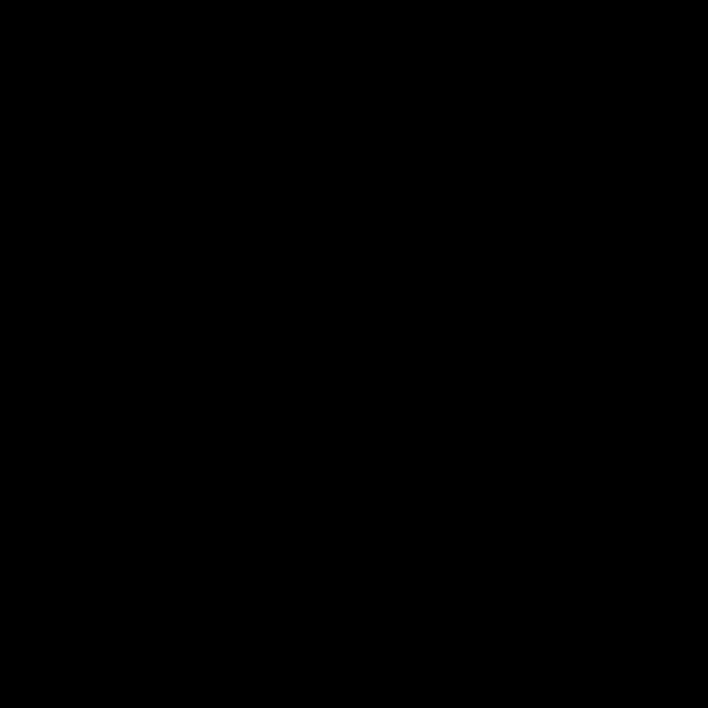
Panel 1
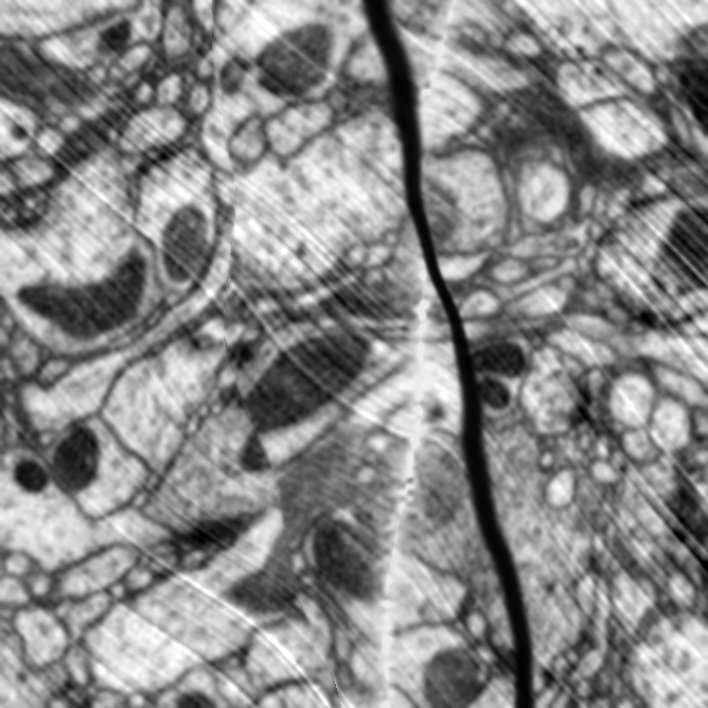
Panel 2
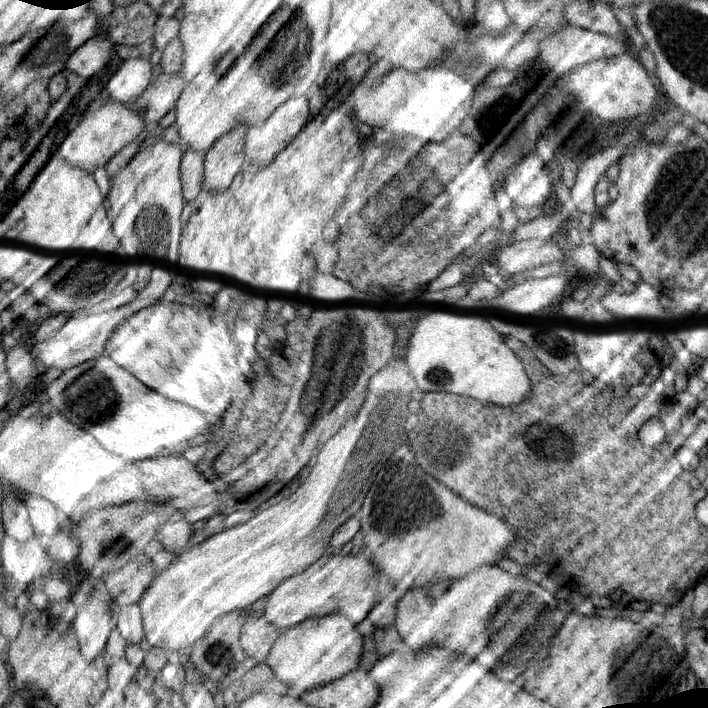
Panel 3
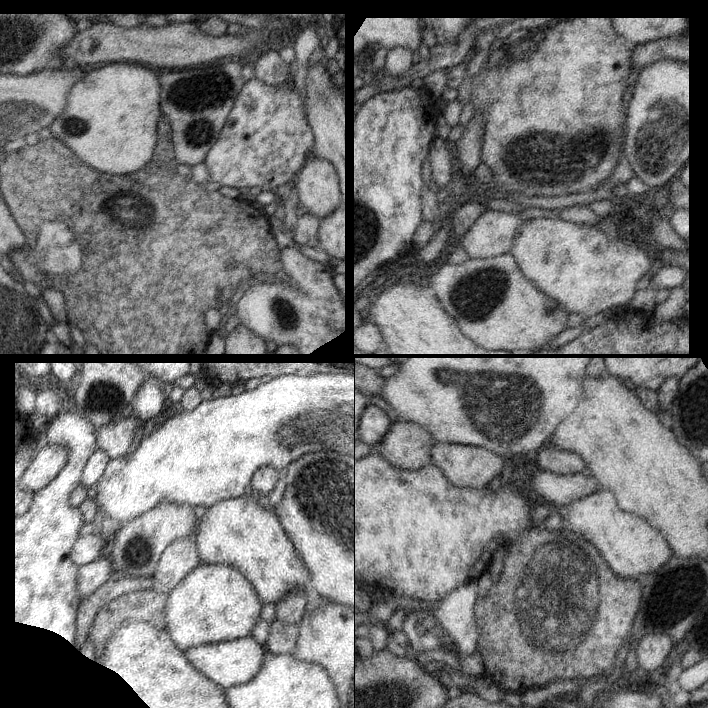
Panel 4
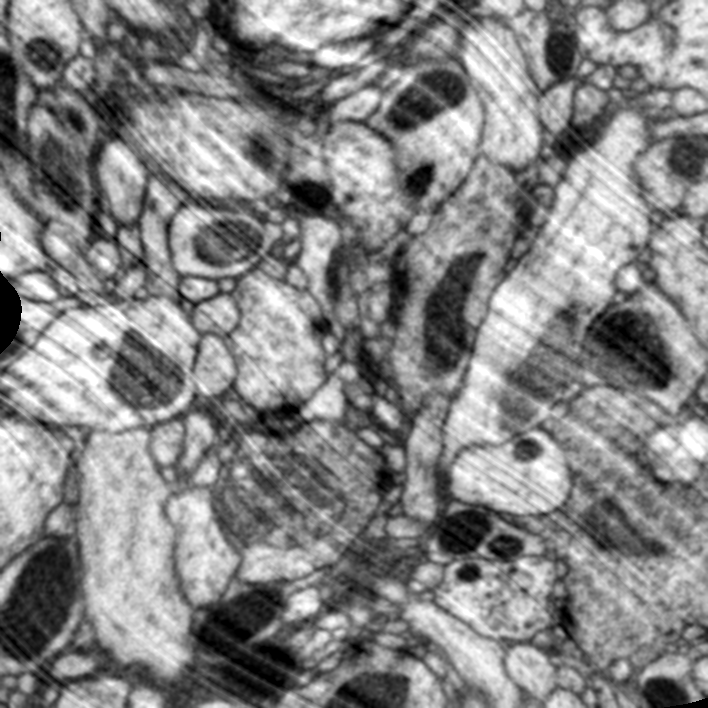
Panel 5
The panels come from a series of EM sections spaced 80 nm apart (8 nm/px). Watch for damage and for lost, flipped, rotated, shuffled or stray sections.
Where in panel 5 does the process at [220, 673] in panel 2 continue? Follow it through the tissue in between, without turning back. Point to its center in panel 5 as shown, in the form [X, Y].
[701, 197]

